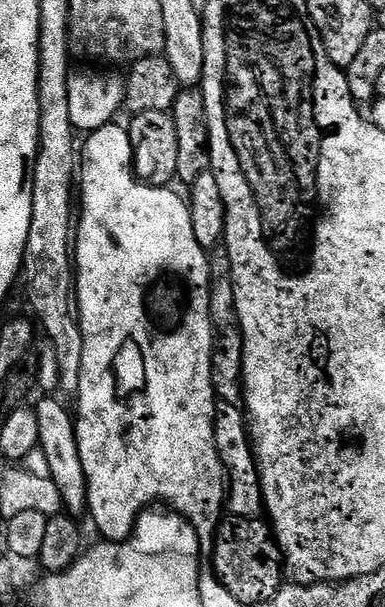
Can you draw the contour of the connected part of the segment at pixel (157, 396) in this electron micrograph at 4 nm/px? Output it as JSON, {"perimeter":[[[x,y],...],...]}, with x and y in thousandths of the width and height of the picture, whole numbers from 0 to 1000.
{"perimeter":[[[234,222],[223,232],[223,247],[210,247],[208,252],[208,295],[213,288],[213,366],[200,366],[197,371],[197,402],[187,410],[187,423],[197,432],[197,486],[203,479],[203,502],[197,496],[197,529],[208,537],[208,586],[213,585],[213,616],[203,621],[203,680],[197,674],[197,699],[192,702],[192,715],[203,720],[203,741],[208,743],[208,756],[226,769],[244,769],[244,766],[275,766],[275,773],[265,773],[255,779],[255,794],[242,794],[242,811],[229,819],[229,845],[231,850],[249,862],[257,880],[275,891],[322,891],[330,885],[340,883],[343,873],[353,865],[353,853],[374,840],[392,837],[400,829],[436,829],[444,837],[470,842],[473,848],[486,853],[494,863],[512,873],[517,886],[530,891],[548,890],[558,875],[564,873],[564,862],[556,855],[556,832],[558,829],[574,830],[584,824],[584,814],[579,806],[582,796],[582,766],[569,756],[564,736],[558,733],[558,662],[561,646],[556,643],[551,624],[551,585],[558,570],[561,547],[553,535],[553,529],[545,524],[545,494],[551,488],[551,476],[545,476],[545,430],[535,425],[538,412],[512,397],[509,387],[501,384],[501,367],[494,359],[494,339],[462,318],[449,318],[442,308],[423,308],[416,305],[390,305],[371,298],[356,297],[345,283],[330,282],[317,285],[325,278],[332,278],[332,265],[317,260],[317,245],[306,239],[286,239],[286,232],[275,226],[255,226],[265,222]]]}

